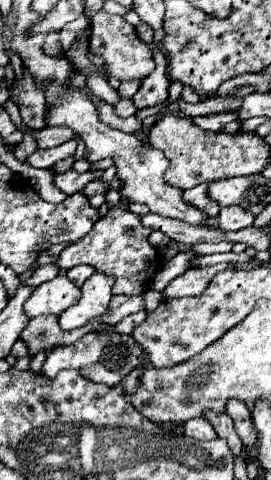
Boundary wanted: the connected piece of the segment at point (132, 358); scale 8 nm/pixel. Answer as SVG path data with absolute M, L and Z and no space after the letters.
M93 330L71 346L59 346L57 350L51 350L41 372L47 378L55 378L59 370L73 368L73 370L79 370L85 378L89 378L93 382L105 382L109 386L117 386L117 384L121 384L125 374L131 374L131 370L135 370L143 362L145 362L145 354L133 336Z

